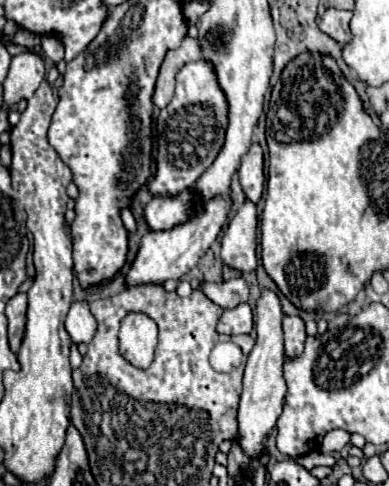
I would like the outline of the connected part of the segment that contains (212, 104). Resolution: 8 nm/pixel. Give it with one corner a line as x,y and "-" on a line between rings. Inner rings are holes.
205,59
183,65
177,75
175,95
157,119
157,129
165,133
165,137
159,137
157,173
147,185
151,193
175,195
191,187
207,171
207,167
215,161
225,143
227,113
227,97
217,83
213,65

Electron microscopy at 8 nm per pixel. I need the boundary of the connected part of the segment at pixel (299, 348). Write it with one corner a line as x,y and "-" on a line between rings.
283,317
283,343
285,343
285,359
295,359
303,353
305,343
305,323
301,317

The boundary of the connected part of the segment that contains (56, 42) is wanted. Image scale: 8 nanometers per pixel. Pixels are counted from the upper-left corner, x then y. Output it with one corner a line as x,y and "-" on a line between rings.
54,34
42,35
40,45
46,58
51,57
57,64
64,56
64,47
61,40

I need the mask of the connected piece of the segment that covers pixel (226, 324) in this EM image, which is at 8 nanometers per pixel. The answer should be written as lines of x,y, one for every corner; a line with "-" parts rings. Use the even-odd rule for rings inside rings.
241,303
235,309
223,309
223,315
217,321
217,333
225,335
251,333
251,329
253,329
253,313
247,303

